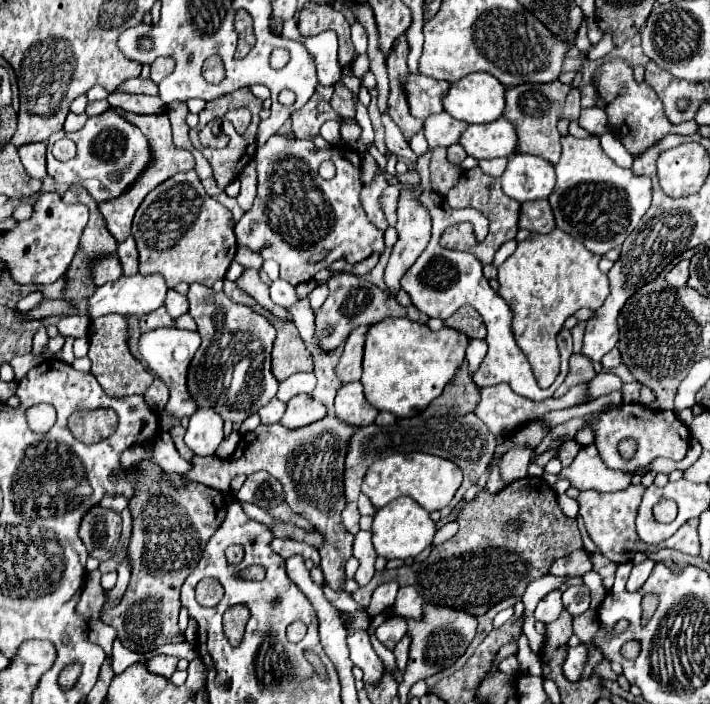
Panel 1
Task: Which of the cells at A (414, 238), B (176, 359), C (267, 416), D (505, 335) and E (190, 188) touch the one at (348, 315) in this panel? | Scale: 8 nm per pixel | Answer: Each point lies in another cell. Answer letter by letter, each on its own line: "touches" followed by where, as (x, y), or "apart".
A: touches (389, 294)
B: apart
C: apart
D: touches (420, 310)
E: apart

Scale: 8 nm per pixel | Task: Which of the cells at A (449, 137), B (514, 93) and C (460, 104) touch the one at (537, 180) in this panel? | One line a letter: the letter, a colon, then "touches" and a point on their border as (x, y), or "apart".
A: apart
B: touches (536, 156)
C: apart

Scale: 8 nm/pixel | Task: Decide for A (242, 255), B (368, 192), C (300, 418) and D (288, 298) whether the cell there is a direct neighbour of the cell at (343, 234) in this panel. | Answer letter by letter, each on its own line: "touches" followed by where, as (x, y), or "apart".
A: touches (252, 249)
B: touches (366, 213)
C: apart
D: touches (286, 281)

